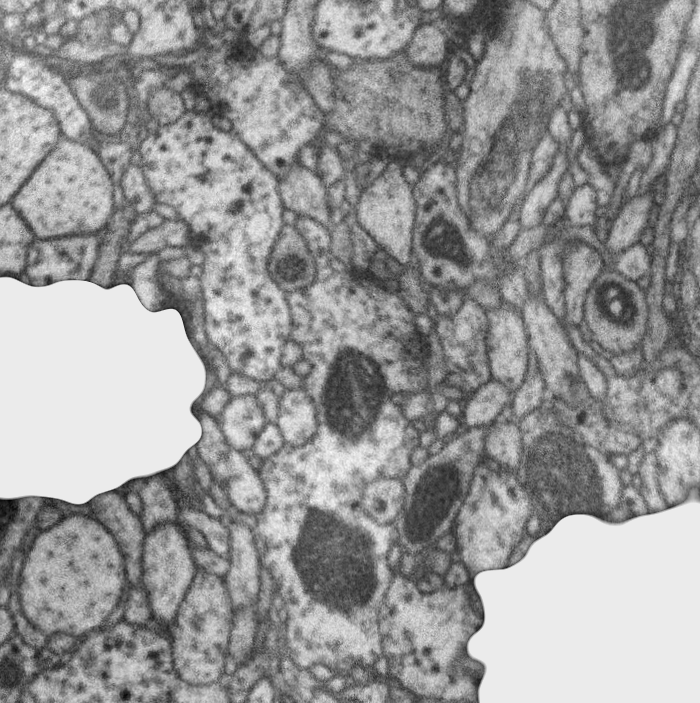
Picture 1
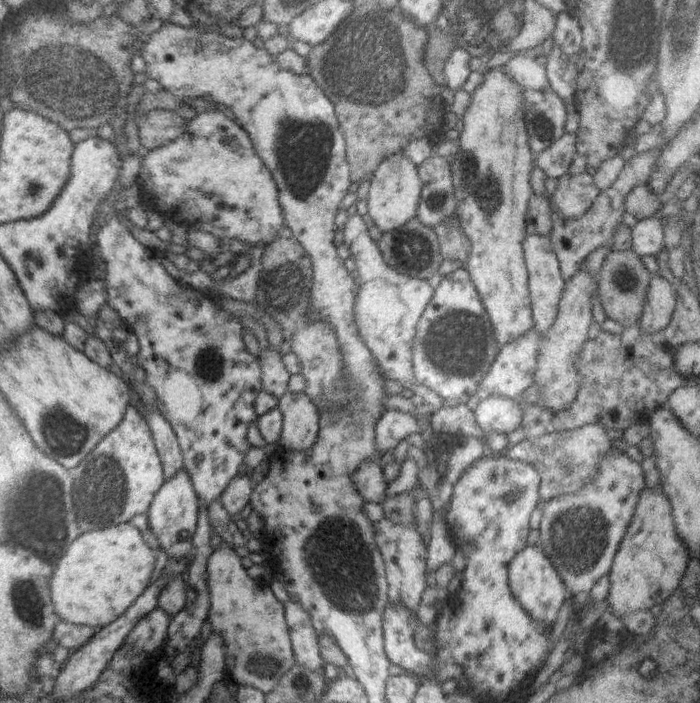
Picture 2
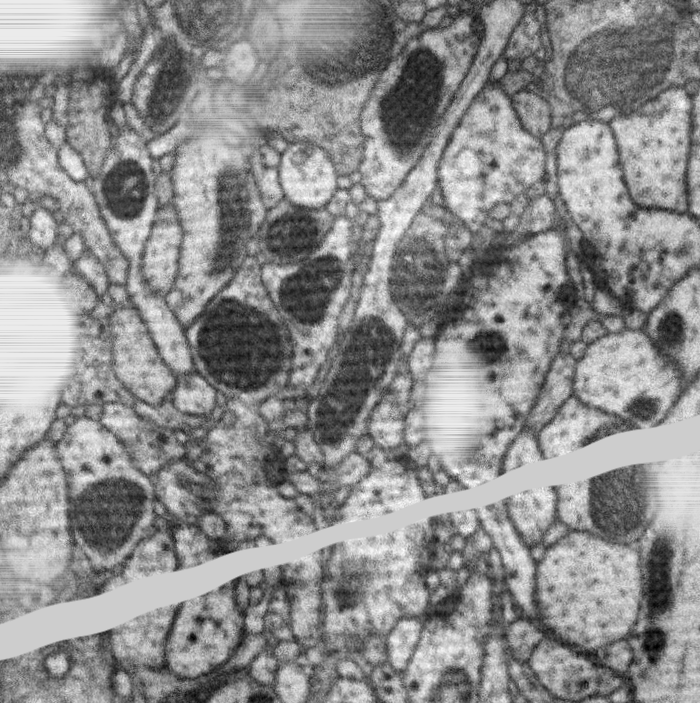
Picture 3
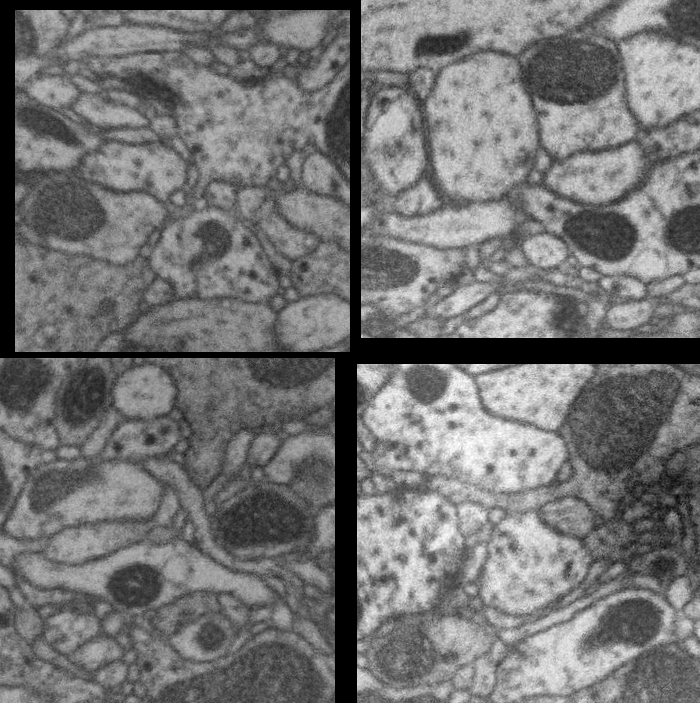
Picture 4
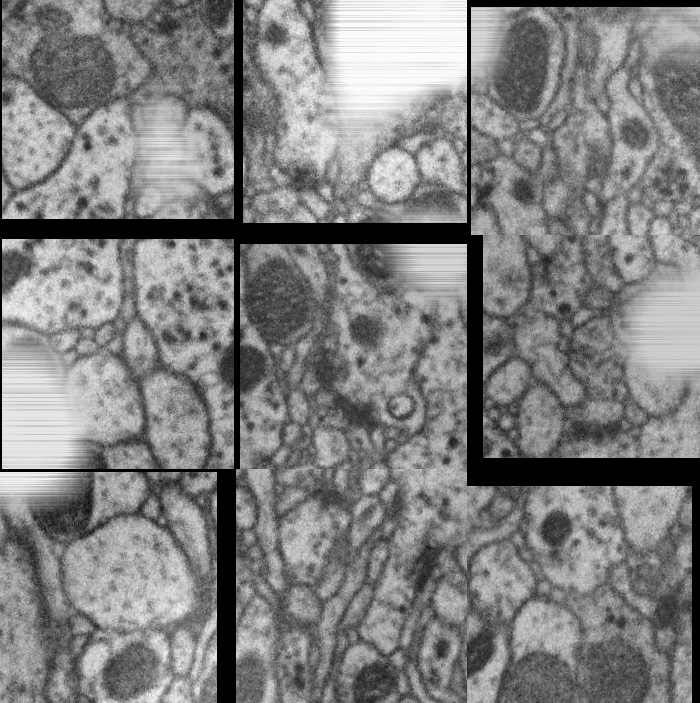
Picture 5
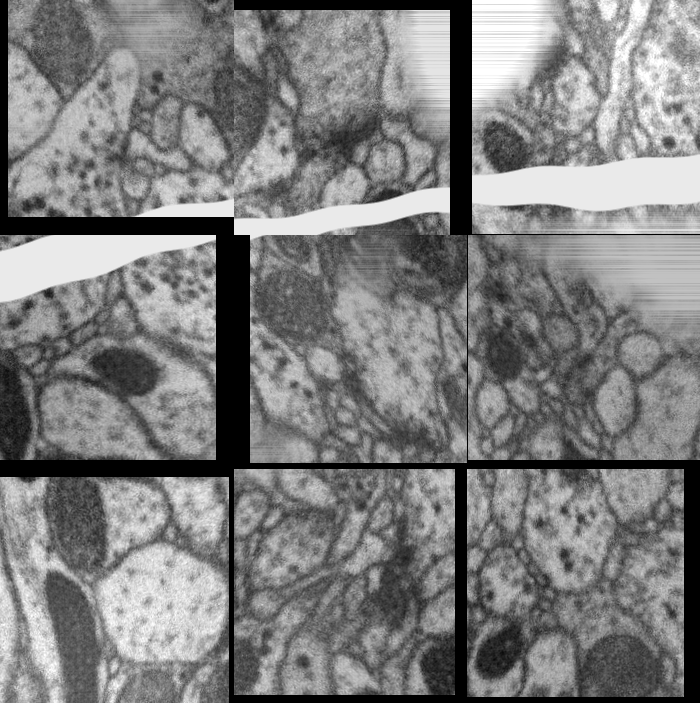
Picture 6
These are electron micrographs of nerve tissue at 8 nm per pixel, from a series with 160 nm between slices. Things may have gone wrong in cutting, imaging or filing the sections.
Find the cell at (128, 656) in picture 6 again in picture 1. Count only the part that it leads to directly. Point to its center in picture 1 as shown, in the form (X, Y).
(71, 577)

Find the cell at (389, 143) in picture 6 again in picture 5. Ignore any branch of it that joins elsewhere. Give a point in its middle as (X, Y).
(440, 163)

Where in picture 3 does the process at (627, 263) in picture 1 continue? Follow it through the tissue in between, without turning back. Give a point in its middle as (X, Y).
(42, 232)

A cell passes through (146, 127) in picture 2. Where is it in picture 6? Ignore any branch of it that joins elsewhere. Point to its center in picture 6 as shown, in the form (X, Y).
(165, 120)

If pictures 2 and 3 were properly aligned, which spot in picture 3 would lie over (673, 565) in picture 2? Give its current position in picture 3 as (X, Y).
(14, 549)

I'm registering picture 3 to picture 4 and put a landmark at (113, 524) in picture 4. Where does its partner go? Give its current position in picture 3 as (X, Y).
(183, 205)

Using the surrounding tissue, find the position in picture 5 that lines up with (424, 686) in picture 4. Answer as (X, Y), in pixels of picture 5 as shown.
(312, 287)

